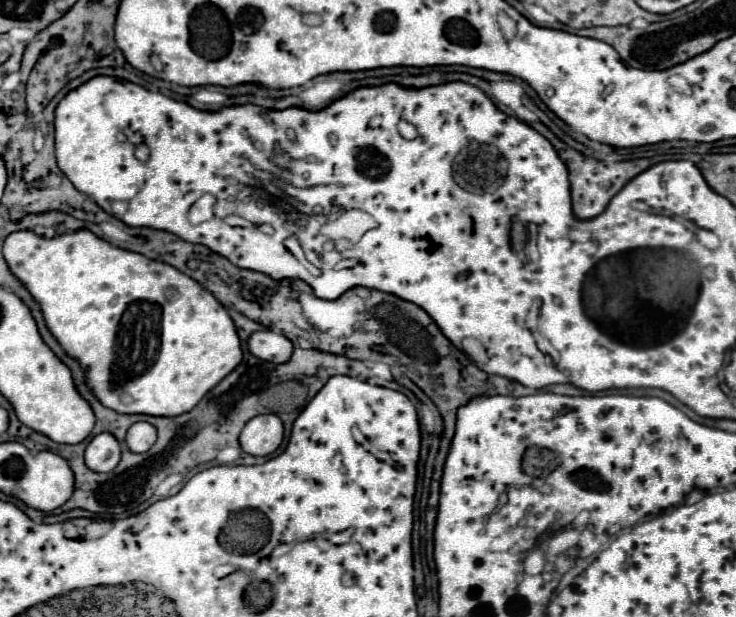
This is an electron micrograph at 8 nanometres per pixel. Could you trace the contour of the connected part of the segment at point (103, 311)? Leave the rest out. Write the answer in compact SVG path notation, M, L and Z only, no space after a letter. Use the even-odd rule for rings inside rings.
M21 230L21 232L13 232L7 236L5 244L3 244L3 258L9 266L9 272L29 290L29 294L33 296L33 300L39 304L45 324L49 328L49 332L53 334L53 338L61 344L61 348L75 358L83 372L85 372L85 382L87 386L93 390L93 394L97 396L97 400L105 406L111 408L119 414L147 414L147 416L179 416L183 412L189 412L215 384L219 384L219 380L223 380L223 376L227 376L227 372L231 372L231 368L235 368L235 364L239 364L241 360L241 342L235 330L235 324L231 320L231 316L227 314L227 310L215 300L215 296L211 292L207 292L199 282L195 282L193 278L185 276L183 272L179 272L177 268L165 264L165 262L157 262L157 260L149 260L143 254L137 252L127 252L121 248L111 246L109 242L97 238L93 232L89 230L77 230L77 232L67 232L63 236L57 238L41 238L35 236L29 230Z

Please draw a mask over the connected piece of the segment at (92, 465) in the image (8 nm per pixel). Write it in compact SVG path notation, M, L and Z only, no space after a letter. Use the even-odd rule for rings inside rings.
M97 434L85 448L85 464L93 472L111 472L119 464L121 448L111 434Z

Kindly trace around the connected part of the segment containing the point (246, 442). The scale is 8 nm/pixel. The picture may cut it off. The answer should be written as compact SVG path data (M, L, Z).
M275 414L255 416L245 424L239 442L251 456L269 456L283 442L283 422Z

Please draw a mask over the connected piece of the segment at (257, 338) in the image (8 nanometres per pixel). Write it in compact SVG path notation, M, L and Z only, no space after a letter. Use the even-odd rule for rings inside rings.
M261 330L249 336L251 354L261 360L271 360L273 364L283 364L293 354L293 344L279 332Z

